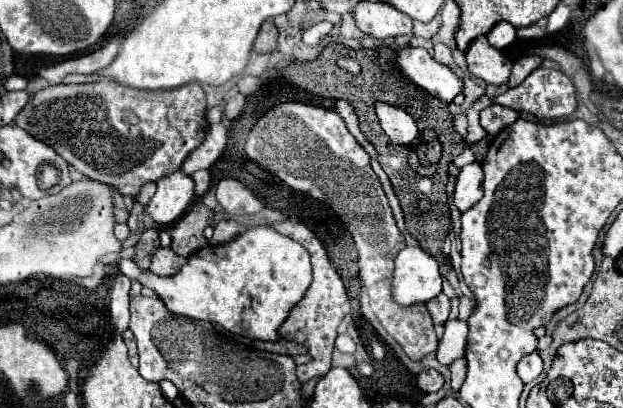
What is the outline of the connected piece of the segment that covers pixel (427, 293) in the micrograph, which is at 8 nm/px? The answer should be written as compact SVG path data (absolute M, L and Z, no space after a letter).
M404 247L394 259L392 301L402 307L426 303L442 291L438 263L420 247Z

